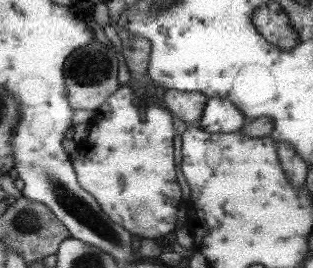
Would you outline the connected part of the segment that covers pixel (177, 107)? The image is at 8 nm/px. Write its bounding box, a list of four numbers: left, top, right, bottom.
[160,89,208,122]

